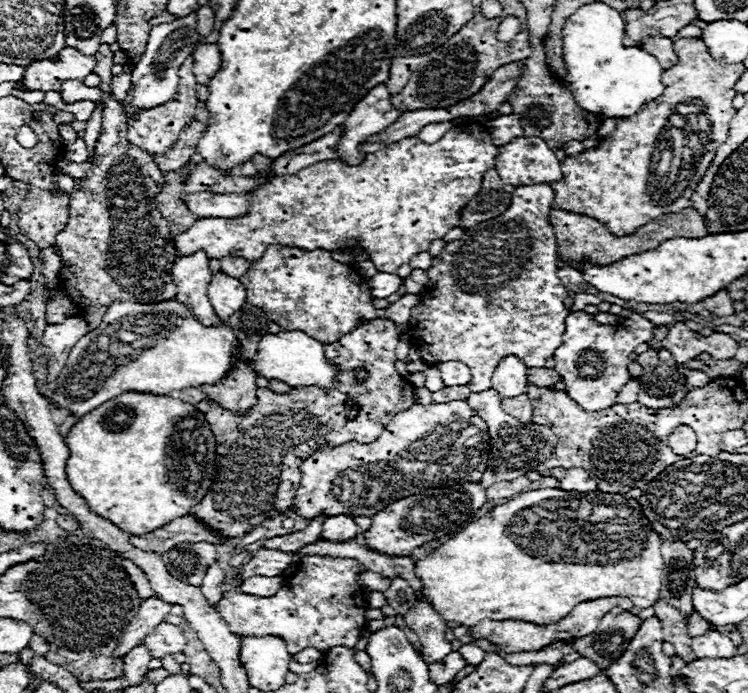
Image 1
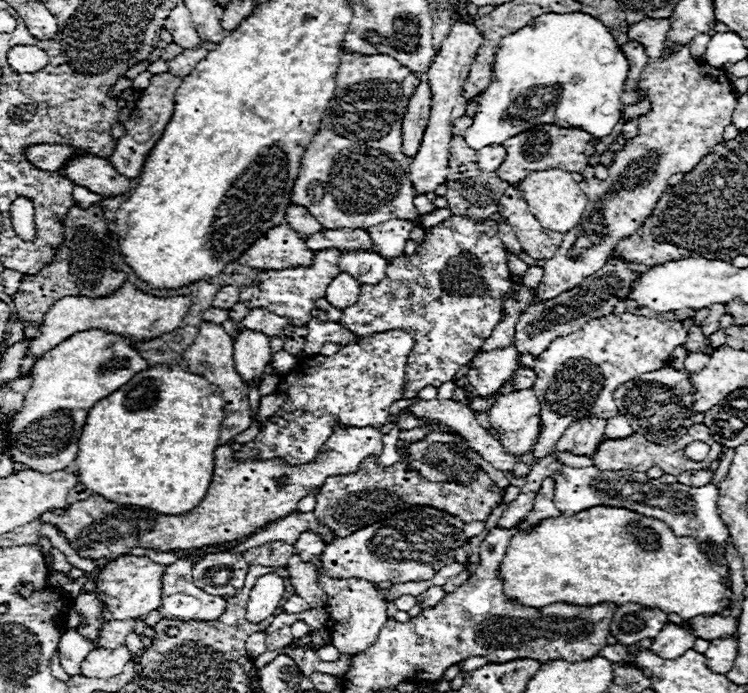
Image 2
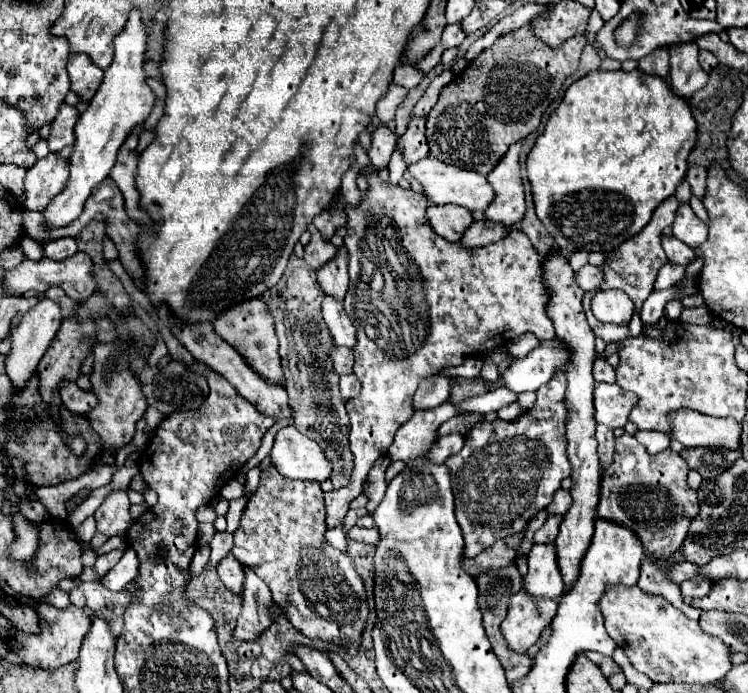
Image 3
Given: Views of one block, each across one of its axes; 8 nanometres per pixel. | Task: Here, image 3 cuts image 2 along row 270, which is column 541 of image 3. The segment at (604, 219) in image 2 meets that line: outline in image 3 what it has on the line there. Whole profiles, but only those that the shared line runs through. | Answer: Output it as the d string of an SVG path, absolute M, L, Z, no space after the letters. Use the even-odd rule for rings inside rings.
M534 544L528 554L528 574L524 578L524 588L534 596L558 598L564 590L562 574L556 562L554 544Z

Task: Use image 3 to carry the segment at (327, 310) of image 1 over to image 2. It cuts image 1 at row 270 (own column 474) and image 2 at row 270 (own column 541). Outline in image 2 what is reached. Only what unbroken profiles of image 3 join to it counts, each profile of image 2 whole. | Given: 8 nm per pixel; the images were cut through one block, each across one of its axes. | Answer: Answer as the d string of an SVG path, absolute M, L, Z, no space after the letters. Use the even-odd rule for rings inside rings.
M318 250L314 252L314 262L310 266L296 266L286 270L258 270L258 286L240 286L240 302L254 308L266 308L278 316L288 318L292 326L306 326L312 320L314 302L326 296L326 288L332 282L334 274L338 274L338 258L346 254L346 250Z

